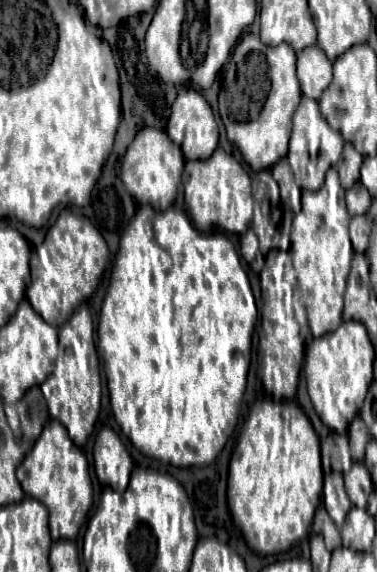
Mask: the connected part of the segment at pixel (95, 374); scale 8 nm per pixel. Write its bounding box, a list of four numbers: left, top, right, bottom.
[49,306,101,446]

